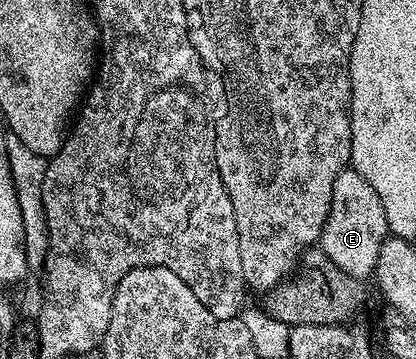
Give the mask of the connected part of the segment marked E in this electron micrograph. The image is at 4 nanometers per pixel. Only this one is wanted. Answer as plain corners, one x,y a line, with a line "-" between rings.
352,167
345,168
339,179
335,179
335,191
331,191
327,223
323,227
319,242
320,252
325,253
339,271
347,271
347,275
352,277
369,279
376,274
379,251
388,236
390,232
387,215
383,211
383,203
379,203
379,195
375,195
375,187
371,187
371,183
367,183
367,179
363,179
363,175
359,175

